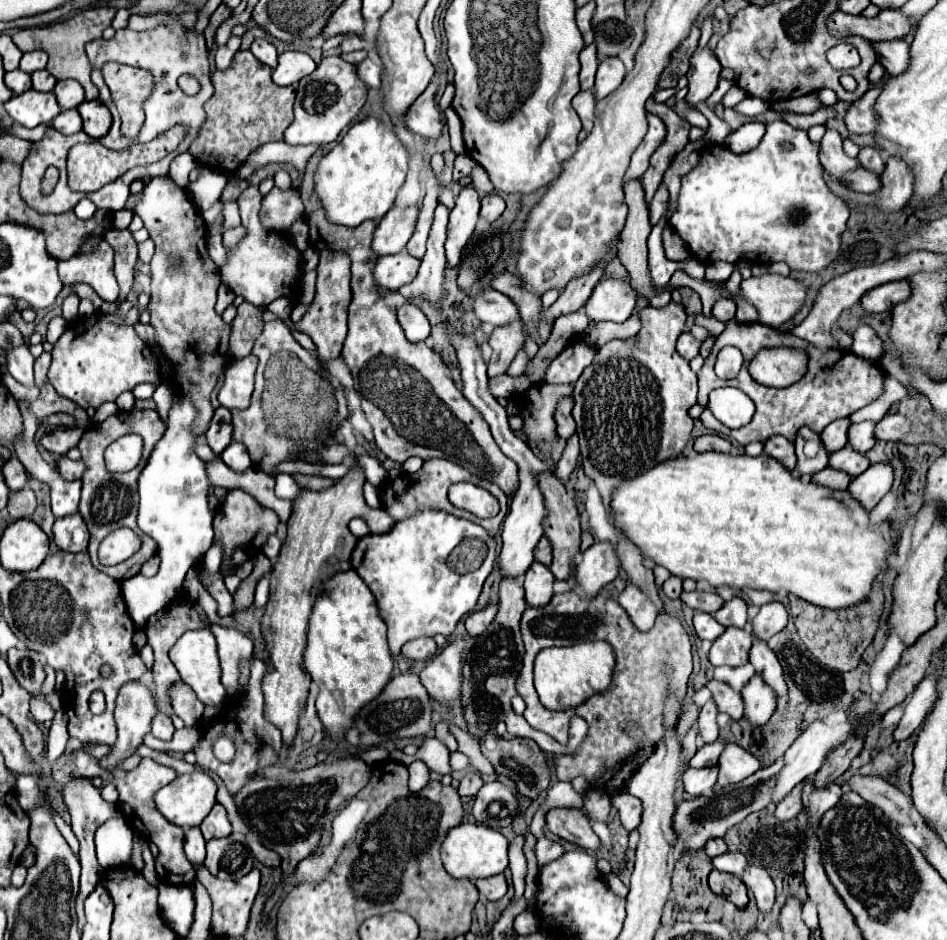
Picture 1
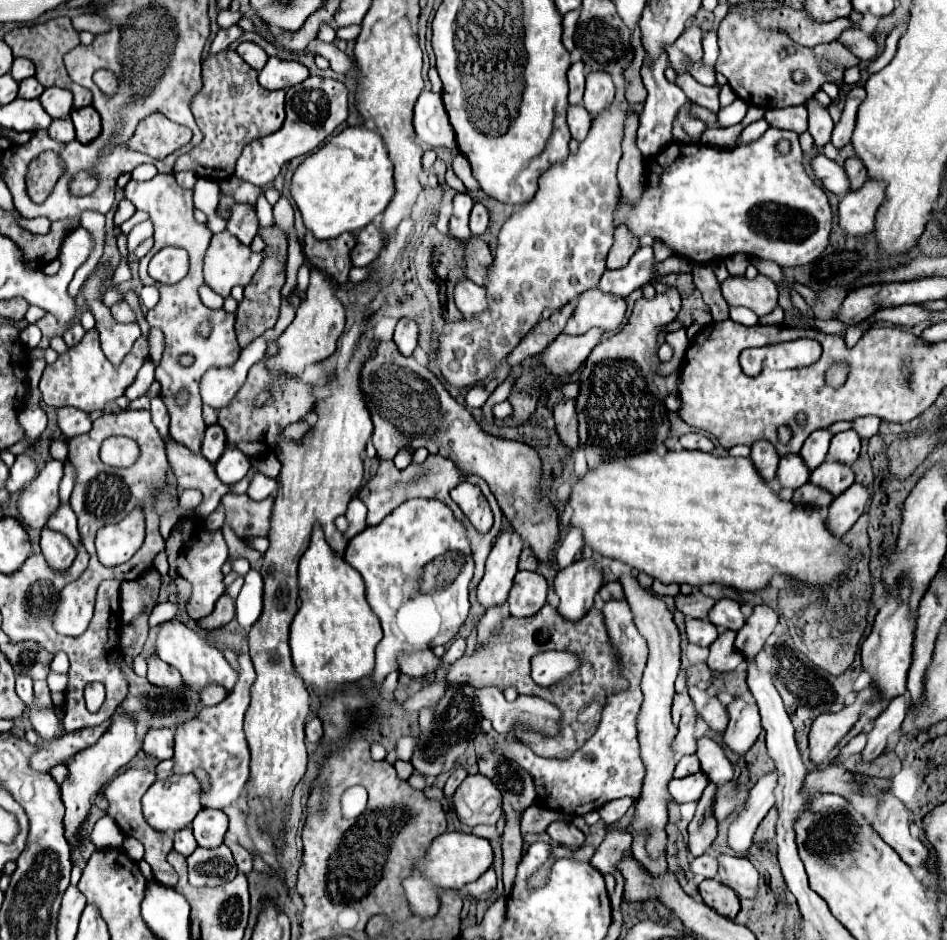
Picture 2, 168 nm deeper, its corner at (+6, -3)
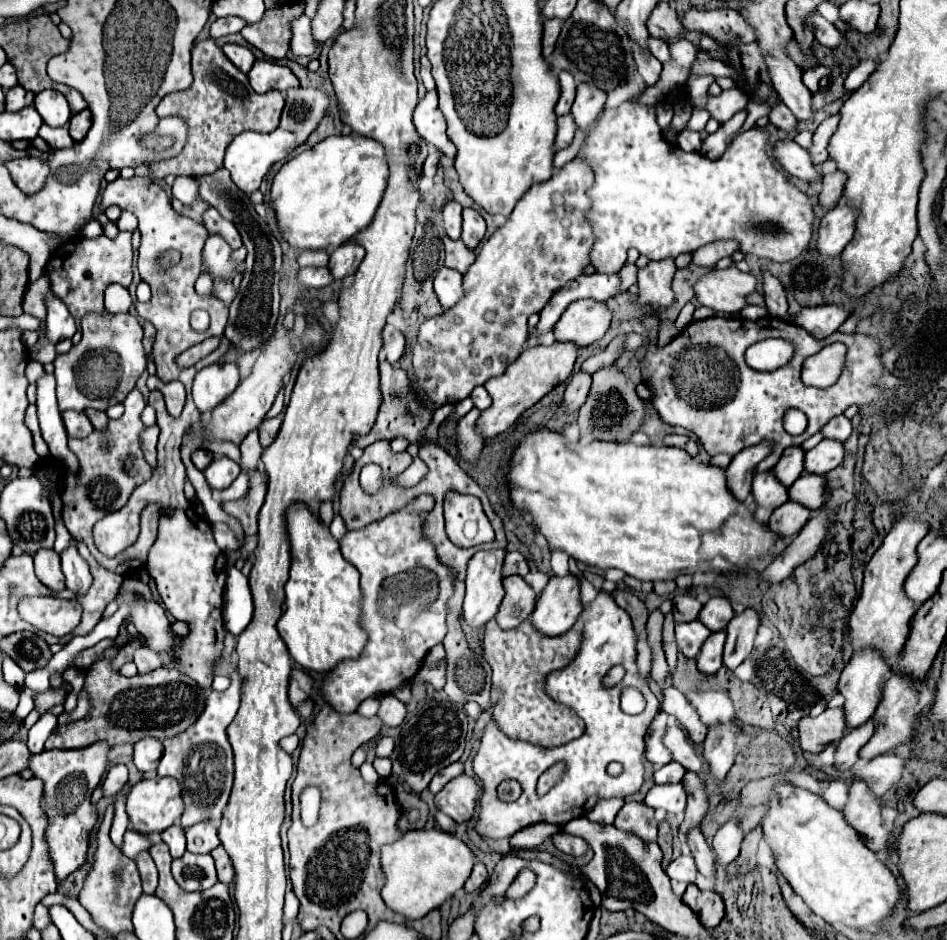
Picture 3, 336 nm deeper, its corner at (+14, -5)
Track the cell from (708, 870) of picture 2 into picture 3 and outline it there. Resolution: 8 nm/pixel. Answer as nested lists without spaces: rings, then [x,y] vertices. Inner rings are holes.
[[[681,855],[675,861],[671,861],[671,865],[667,867],[667,875],[675,881],[683,881],[683,883],[693,883],[697,877],[697,865],[695,859],[691,855]]]

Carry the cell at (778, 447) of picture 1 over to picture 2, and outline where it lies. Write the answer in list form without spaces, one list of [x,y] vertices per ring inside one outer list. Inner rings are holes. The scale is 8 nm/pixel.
[[[757,441],[753,447],[751,447],[751,455],[749,459],[753,461],[757,473],[763,477],[763,481],[771,481],[775,479],[775,469],[777,469],[777,463],[779,463],[779,455],[775,451],[775,447],[767,441]]]

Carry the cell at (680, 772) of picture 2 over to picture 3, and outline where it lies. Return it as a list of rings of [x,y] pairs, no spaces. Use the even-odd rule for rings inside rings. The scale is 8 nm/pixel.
[[[671,761],[665,767],[661,767],[661,769],[655,771],[655,783],[657,785],[661,785],[661,783],[679,783],[685,773],[687,771],[685,771],[685,767],[681,763]]]

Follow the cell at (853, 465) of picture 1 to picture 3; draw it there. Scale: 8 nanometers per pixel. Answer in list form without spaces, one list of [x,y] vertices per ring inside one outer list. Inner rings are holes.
[[[803,473],[791,487],[789,487],[789,499],[797,499],[797,503],[805,503],[805,507],[811,507],[813,511],[821,509],[829,499],[829,487],[825,475],[817,473]]]

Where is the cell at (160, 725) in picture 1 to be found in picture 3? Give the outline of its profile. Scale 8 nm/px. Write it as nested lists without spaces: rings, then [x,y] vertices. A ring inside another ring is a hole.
[[[147,737],[135,743],[135,765],[141,773],[155,771],[163,755],[163,743],[155,737]]]

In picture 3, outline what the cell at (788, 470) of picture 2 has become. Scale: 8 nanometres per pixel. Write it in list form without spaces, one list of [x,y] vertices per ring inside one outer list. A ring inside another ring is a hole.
[[[773,471],[757,473],[753,479],[753,497],[759,507],[775,509],[789,499],[789,489],[773,475]]]

